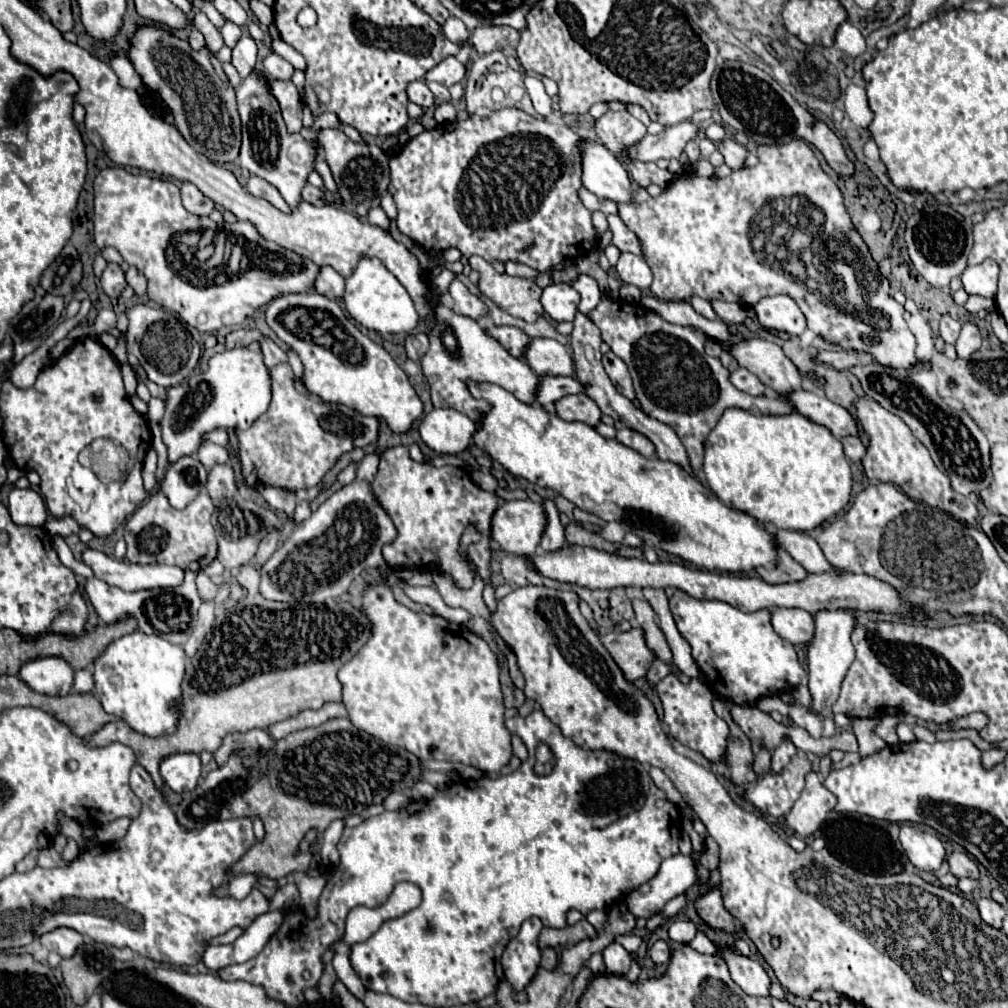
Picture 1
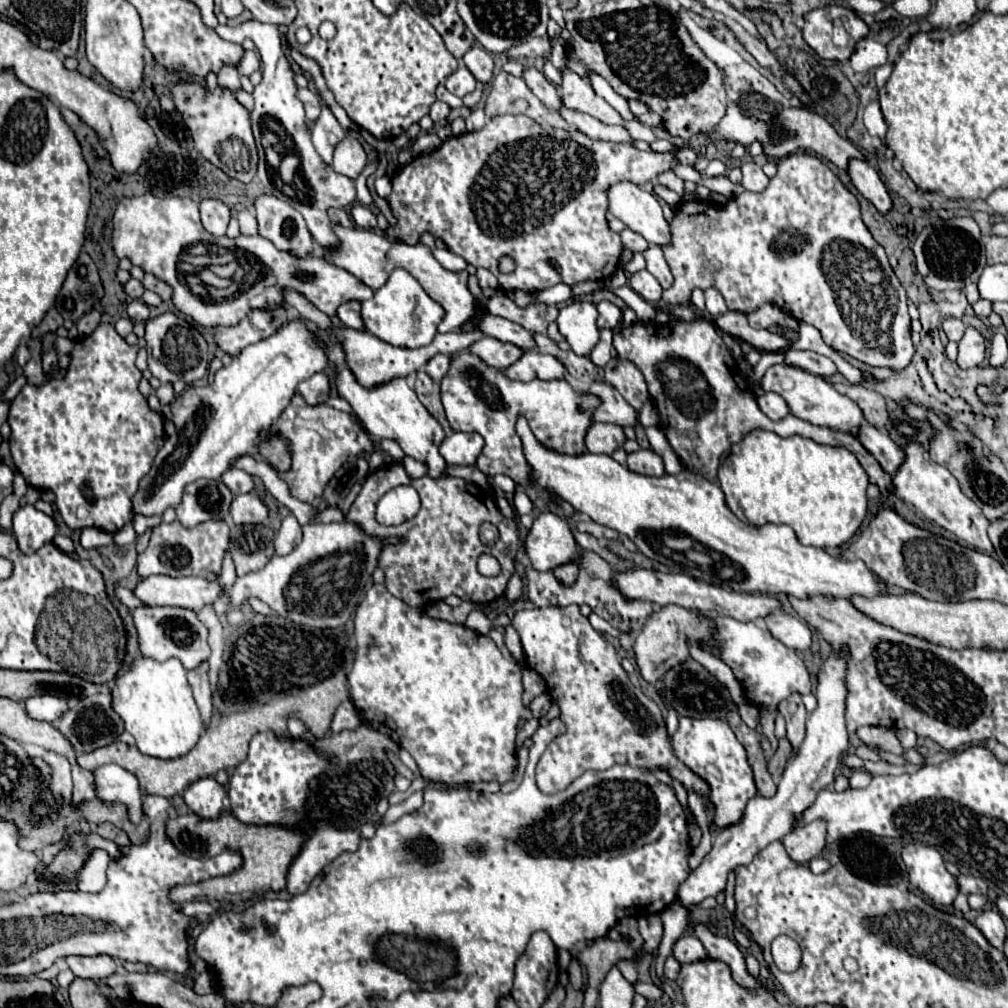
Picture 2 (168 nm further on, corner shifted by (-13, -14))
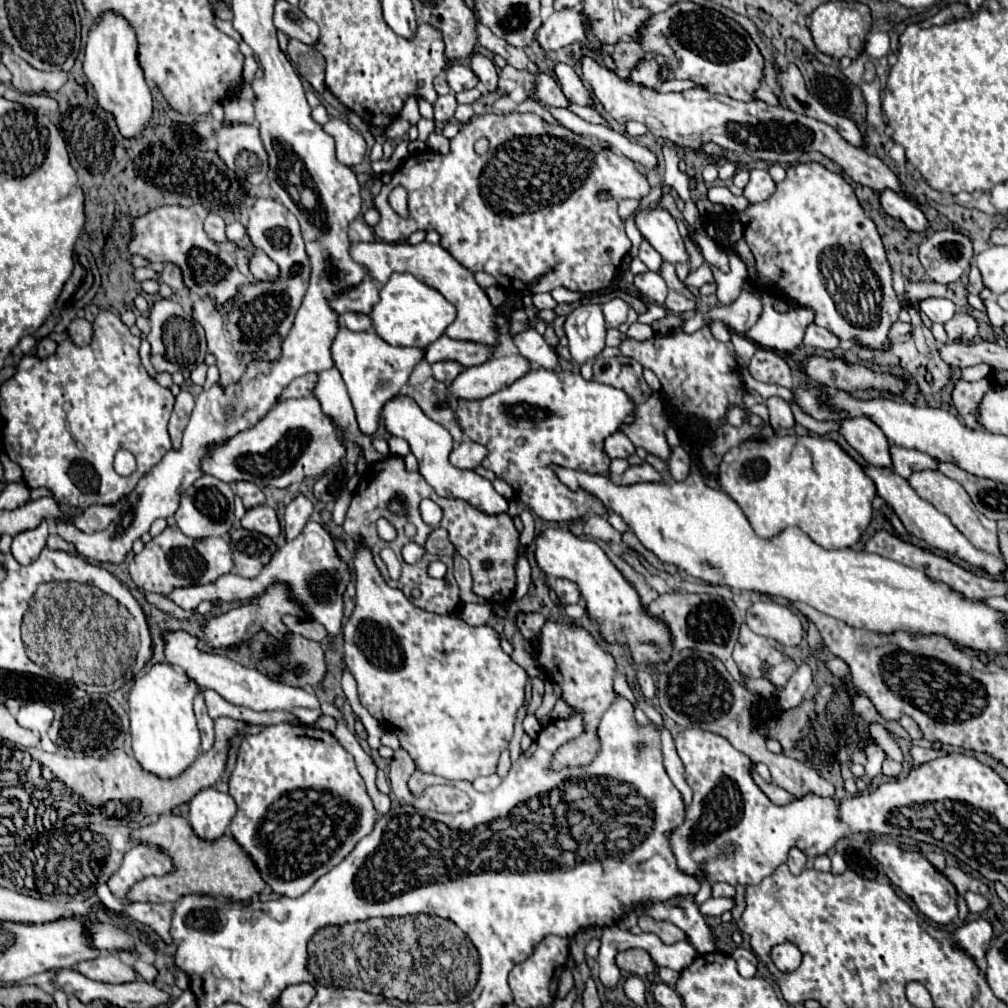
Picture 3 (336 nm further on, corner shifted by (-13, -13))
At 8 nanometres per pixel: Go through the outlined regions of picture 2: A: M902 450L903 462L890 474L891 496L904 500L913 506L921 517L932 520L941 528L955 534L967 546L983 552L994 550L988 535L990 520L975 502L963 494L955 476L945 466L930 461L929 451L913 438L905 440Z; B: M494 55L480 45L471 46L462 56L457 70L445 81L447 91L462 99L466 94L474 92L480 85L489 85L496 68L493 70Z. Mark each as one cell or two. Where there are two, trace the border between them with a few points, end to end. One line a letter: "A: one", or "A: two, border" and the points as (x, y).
A: one
B: two, border (461, 64), (470, 71), (479, 85)

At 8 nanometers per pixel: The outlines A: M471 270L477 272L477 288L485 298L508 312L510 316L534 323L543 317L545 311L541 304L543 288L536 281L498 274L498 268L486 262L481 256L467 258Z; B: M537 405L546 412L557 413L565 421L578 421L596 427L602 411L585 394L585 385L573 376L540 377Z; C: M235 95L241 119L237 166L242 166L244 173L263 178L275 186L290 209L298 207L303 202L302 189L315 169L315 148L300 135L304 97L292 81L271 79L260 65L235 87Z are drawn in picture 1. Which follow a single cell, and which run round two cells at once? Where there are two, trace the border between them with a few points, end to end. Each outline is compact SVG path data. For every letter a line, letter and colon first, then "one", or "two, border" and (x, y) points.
A: one
B: two, border (584, 393), (564, 395), (554, 405), (557, 412)
C: two, border (270, 78), (268, 86), (278, 102), (286, 128), (290, 132), (299, 133)

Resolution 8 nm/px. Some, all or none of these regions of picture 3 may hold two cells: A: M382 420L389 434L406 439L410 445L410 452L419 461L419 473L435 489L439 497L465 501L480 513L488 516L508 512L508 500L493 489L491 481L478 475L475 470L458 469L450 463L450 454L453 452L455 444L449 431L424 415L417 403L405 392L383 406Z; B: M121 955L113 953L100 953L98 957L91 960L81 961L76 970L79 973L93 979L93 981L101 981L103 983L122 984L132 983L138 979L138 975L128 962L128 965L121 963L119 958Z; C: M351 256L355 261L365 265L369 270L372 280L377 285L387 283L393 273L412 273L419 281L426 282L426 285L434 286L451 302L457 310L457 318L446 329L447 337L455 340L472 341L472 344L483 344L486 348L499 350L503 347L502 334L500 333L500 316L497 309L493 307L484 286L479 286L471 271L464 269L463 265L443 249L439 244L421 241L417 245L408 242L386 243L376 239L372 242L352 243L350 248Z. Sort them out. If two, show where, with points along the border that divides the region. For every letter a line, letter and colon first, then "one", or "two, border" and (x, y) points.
A: one
B: one
C: one

